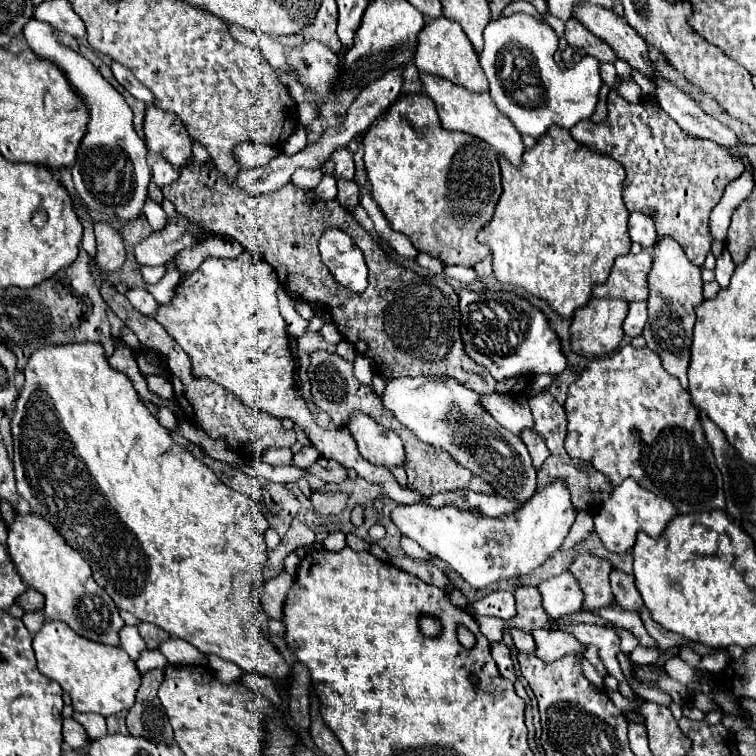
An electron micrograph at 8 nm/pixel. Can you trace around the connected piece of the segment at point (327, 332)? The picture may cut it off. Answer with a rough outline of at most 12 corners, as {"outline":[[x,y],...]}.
{"outline":[[323,324],[321,334],[329,344],[339,344],[343,336],[333,324]]}

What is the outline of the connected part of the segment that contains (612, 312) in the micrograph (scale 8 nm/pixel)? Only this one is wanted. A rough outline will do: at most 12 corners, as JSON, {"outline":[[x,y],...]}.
{"outline":[[591,298],[573,316],[577,354],[619,348],[627,300]]}

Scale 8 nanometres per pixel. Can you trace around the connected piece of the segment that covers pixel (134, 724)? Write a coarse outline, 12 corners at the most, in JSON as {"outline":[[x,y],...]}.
{"outline":[[163,668],[143,674],[127,714],[133,736],[173,740],[173,728],[157,698]]}

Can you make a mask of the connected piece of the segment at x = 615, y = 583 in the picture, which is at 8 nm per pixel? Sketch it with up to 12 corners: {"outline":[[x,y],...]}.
{"outline":[[611,570],[615,604],[639,612],[643,600],[633,576]]}

